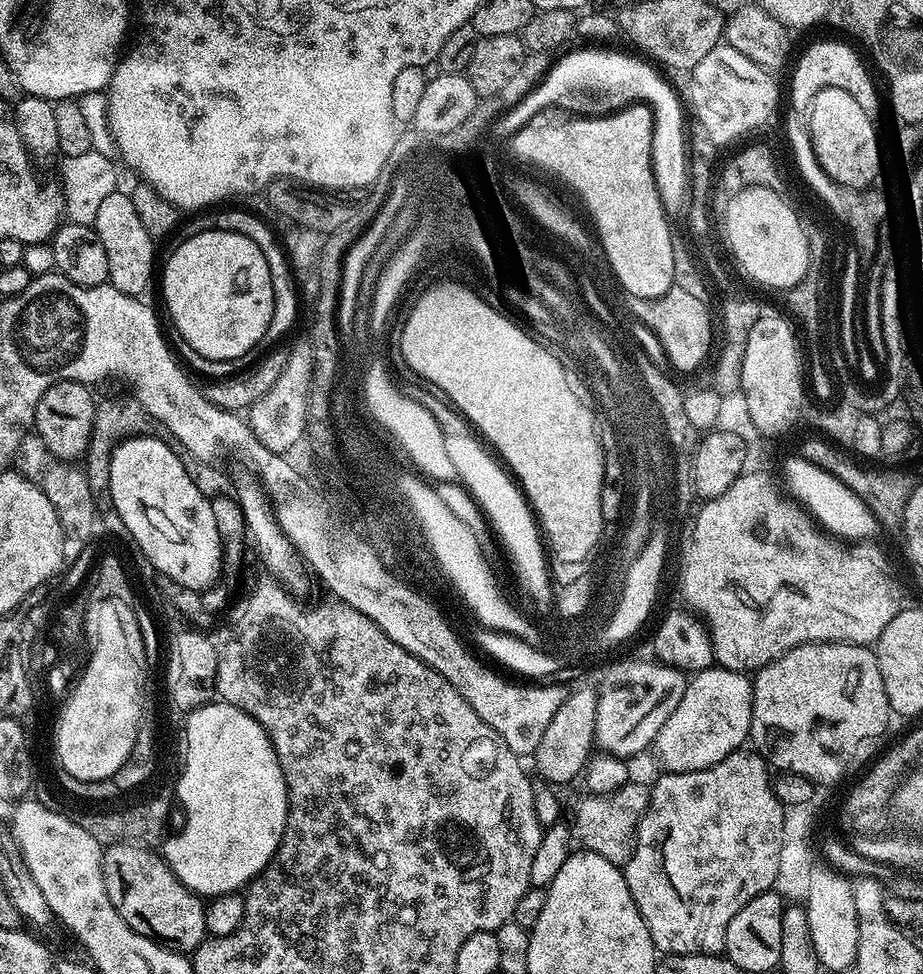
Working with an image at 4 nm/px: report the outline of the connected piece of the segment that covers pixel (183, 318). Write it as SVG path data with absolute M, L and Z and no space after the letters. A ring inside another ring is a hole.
M215 226L209 227L207 232L184 236L181 244L168 256L164 264L164 304L168 307L168 316L172 319L174 327L180 331L179 339L190 345L198 354L214 360L240 360L259 342L265 335L269 335L272 327L272 315L274 314L274 288L272 286L272 274L270 266L266 266L266 258L262 251L242 234L230 233Z

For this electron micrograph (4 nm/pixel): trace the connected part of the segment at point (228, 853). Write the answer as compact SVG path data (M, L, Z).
M223 702L204 704L187 713L184 724L184 769L174 796L184 807L184 829L162 844L164 861L186 887L201 898L240 892L272 860L282 842L288 817L288 791L282 766L266 730L250 714Z

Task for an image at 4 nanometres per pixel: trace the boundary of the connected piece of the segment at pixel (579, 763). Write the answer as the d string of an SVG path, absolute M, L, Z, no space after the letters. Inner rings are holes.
M582 688L571 691L565 702L558 708L554 718L540 740L532 761L545 783L552 786L566 784L581 775L592 754L594 746L593 718L596 716L596 695L593 689Z

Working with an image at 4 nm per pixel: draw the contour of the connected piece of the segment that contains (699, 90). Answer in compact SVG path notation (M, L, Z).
M721 42L690 69L692 85L688 96L692 99L691 115L694 120L706 126L706 131L717 146L732 144L743 138L747 132L760 128L776 112L780 92L776 89L777 77L768 69L750 62L746 54L734 50L727 42Z

